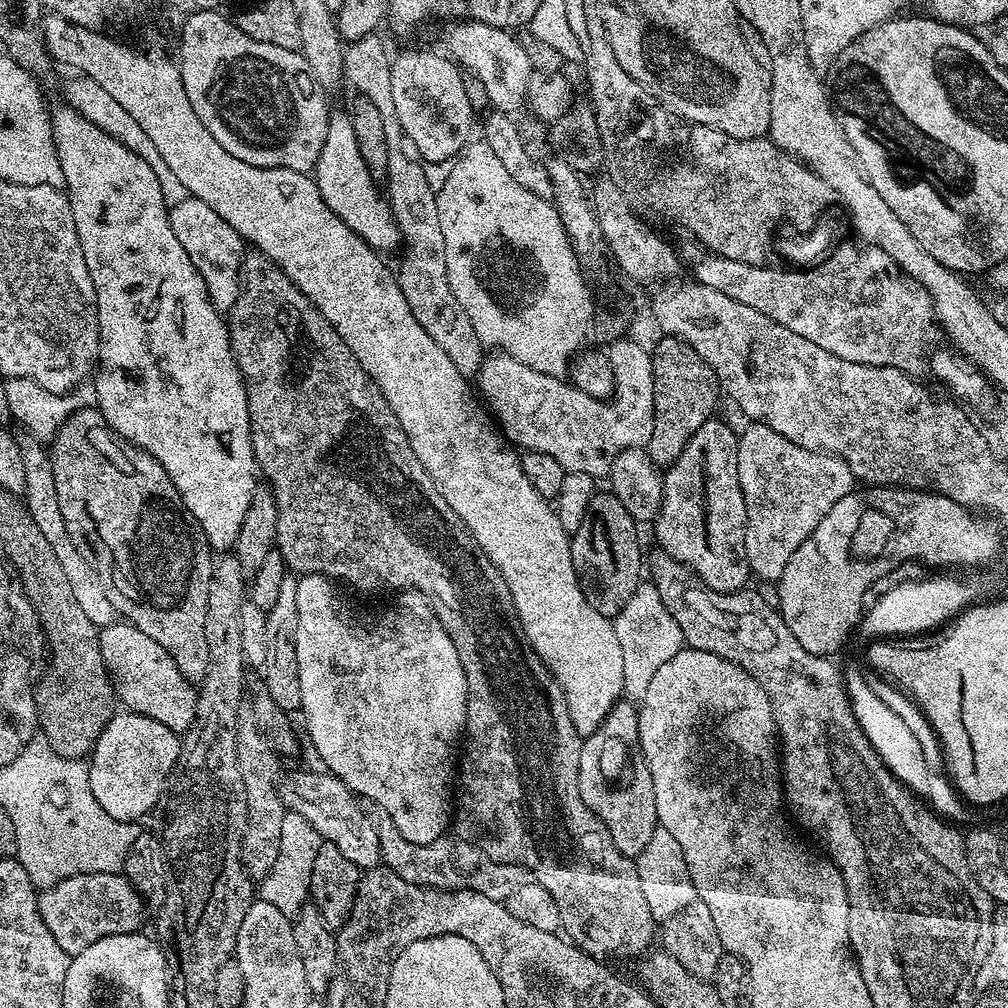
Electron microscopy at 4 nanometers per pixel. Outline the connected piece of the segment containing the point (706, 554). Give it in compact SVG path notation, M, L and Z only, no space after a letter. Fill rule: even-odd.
M713 418L704 423L704 430L694 439L702 446L702 464L706 466L708 476L708 520L704 522L704 530L684 530L682 508L678 510L676 488L672 488L674 482L664 482L660 512L654 521L656 540L660 543L657 545L659 551L670 554L670 558L696 572L706 586L719 592L738 592L750 580L744 541L744 525L748 523L746 502L738 482L738 436L735 431L732 433L730 425ZM694 536L704 536L704 540L696 542Z

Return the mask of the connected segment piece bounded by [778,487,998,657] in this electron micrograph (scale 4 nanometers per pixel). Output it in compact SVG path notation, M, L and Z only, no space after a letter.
M865 487L862 490L864 492L860 491L854 490L846 498L839 500L830 510L830 514L826 514L826 518L822 518L822 522L818 522L818 526L814 526L810 538L806 538L806 542L802 542L802 546L798 546L798 550L794 550L794 558L790 558L790 562L786 562L782 578L778 581L778 588L780 588L778 611L780 617L784 619L786 626L790 626L794 638L798 638L798 642L802 646L806 646L806 650L810 650L810 654L831 657L833 655L832 652L838 651L847 642L848 635L855 628L857 631L858 625L865 615L864 595L867 594L868 587L871 584L878 583L883 576L890 575L899 564L904 564L907 560L920 559L925 560L928 564L980 564L976 566L984 566L993 559L991 556L996 552L997 529L991 524L992 529L984 520L975 520L974 517L976 516L969 509L955 504L948 497L933 494L931 491L917 491L908 487Z

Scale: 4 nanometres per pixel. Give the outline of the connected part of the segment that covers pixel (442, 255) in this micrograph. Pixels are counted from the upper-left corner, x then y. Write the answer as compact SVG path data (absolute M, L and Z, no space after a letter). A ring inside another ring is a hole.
M379 35L364 36L360 40L353 40L344 49L344 80L353 89L355 95L370 98L371 104L378 106L382 114L382 123L386 125L386 142L388 143L388 171L386 173L386 199L392 205L392 213L396 219L396 225L402 237L402 253L404 257L400 260L398 267L398 279L402 294L406 294L406 302L410 302L410 310L414 310L414 318L446 350L450 362L458 366L462 375L472 378L480 371L480 365L484 363L486 355L485 345L480 342L478 330L474 330L474 322L470 322L470 314L454 298L454 290L450 290L450 282L446 274L446 238L442 234L442 218L438 218L438 202L436 201L437 189L429 182L424 173L425 165L419 159L410 157L404 153L406 148L406 137L400 128L400 123L394 110L394 89L390 82L390 70L392 60L388 56L388 48L379 40Z

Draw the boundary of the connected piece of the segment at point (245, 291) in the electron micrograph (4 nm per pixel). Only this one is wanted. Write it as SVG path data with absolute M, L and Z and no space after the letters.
M245 255L240 296L234 302L231 312L227 313L226 323L228 337L232 343L232 353L246 386L256 467L262 473L263 479L264 476L268 479L265 480L267 487L272 489L274 502L278 506L275 551L284 559L285 569L300 576L319 574L335 578L341 585L349 584L360 592L388 592L391 588L423 592L425 596L435 601L436 616L442 622L446 634L450 634L450 642L454 642L454 650L458 650L458 662L462 662L462 670L466 674L468 709L464 723L466 743L463 745L462 759L458 764L458 791L454 796L455 835L461 840L470 842L478 850L482 850L494 862L520 864L526 871L531 872L535 883L546 886L546 890L554 894L554 902L558 902L563 935L583 952L588 952L597 958L617 956L620 960L628 960L631 956L643 957L657 939L658 921L650 914L650 906L642 894L642 881L638 878L635 859L622 855L618 846L614 846L614 838L610 838L610 830L606 830L606 826L593 814L590 806L582 802L582 794L578 790L578 762L582 737L574 722L570 720L570 710L566 706L564 692L552 673L548 671L548 667L540 661L536 651L524 639L520 631L520 619L514 610L514 602L510 598L506 580L502 578L502 574L498 574L494 562L490 562L490 558L486 558L484 551L476 545L475 538L468 533L462 518L458 518L458 514L450 510L446 498L442 498L438 486L430 478L430 474L426 474L422 462L418 462L418 454L414 454L382 390L378 390L370 374L362 370L358 358L350 354L350 346L346 346L346 342L338 338L336 331L313 306L310 298L306 298L306 294L302 294L302 290L298 290L298 286L290 282L290 278L282 269L277 268L272 261L262 255Z

